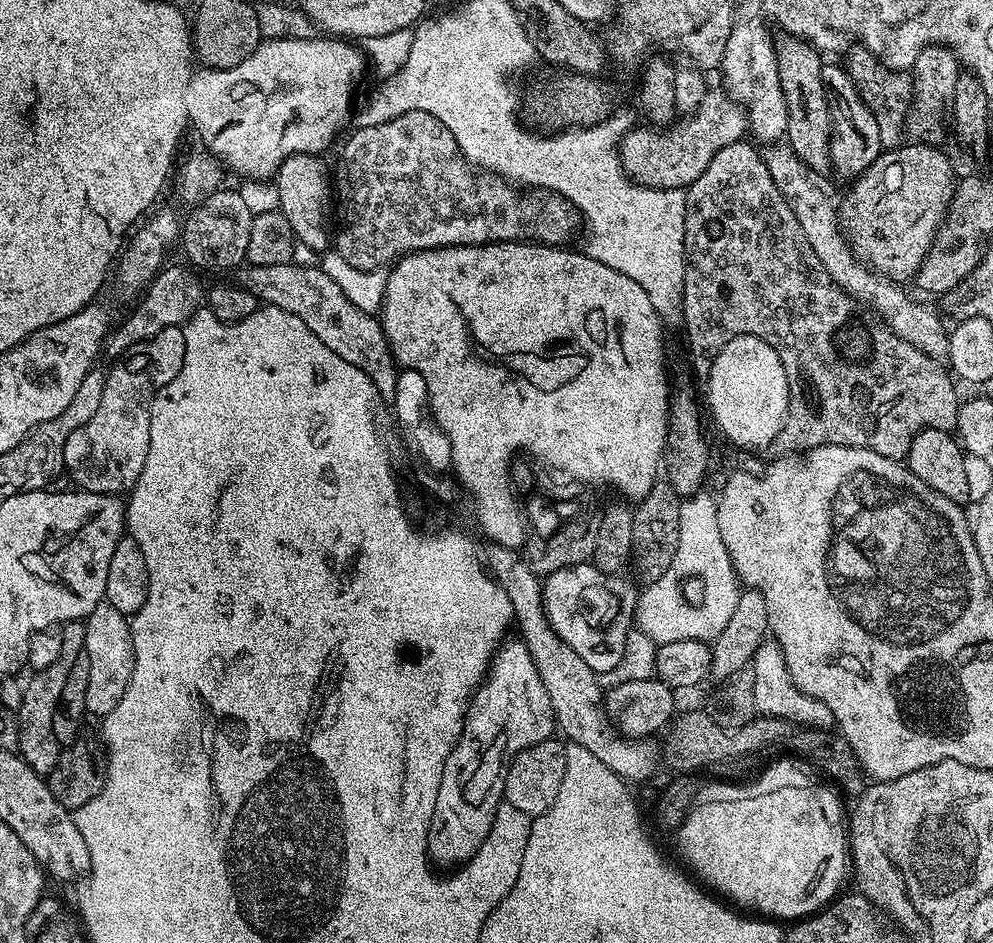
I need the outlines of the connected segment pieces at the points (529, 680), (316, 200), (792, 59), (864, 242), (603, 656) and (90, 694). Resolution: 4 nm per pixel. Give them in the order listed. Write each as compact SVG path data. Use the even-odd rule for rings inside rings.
M520 638L505 639L496 649L480 687L468 702L464 728L442 766L438 796L460 796L460 788L466 788L470 778L488 778L490 782L504 778L506 762L511 762L516 753L525 752L530 746L538 746L553 736L550 697L527 646Z
M292 155L279 167L274 177L278 210L283 214L297 243L314 252L330 246L330 227L334 212L334 186L328 167L317 155Z
M807 42L796 44L776 44L776 61L778 62L778 82L782 82L782 94L786 98L786 143L798 154L798 158L813 174L821 174L832 164L832 149L834 147L834 129L832 126L832 111L828 109L829 93L824 93L824 80L820 77L821 53L817 52Z
M905 142L899 148L881 151L880 157L857 178L852 189L838 204L838 219L841 229L852 245L852 251L860 263L868 265L873 272L897 282L908 282L916 276L916 271L924 264L940 223L949 215L948 207L956 192L957 177L952 177L952 164L943 152L943 147L923 142Z
M591 562L575 564L569 568L558 570L550 574L543 581L544 610L548 616L549 626L556 632L558 638L577 652L578 657L585 660L592 670L599 674L613 670L621 659L626 656L624 647L628 644L628 631L633 631L634 617L638 588L635 588L625 577L620 574L609 574L598 570Z
M101 602L84 620L86 638L84 653L90 658L90 678L86 682L86 709L97 718L103 718L122 702L122 694L126 694L126 686L130 686L130 674L134 670L134 642L132 641L132 625L129 617L123 616L114 606Z

